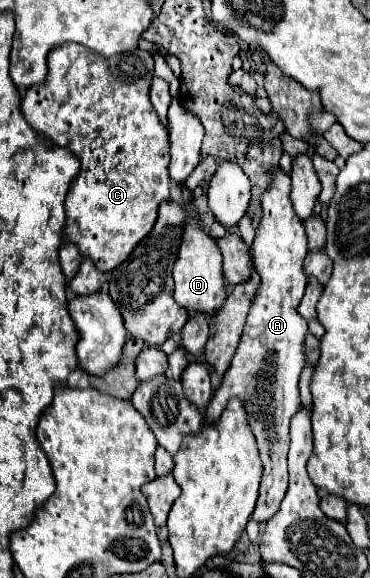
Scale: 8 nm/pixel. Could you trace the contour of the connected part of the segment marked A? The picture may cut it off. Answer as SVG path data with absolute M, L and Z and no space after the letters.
M281 169L271 171L271 183L261 197L261 221L253 239L253 265L261 277L261 287L253 299L241 343L235 351L231 367L223 375L223 383L213 393L211 403L205 411L209 423L217 421L231 397L241 397L245 409L249 411L249 423L257 439L259 457L263 461L263 479L259 489L259 499L251 519L263 523L279 511L279 503L287 493L287 451L289 451L289 423L299 411L299 375L305 367L303 339L307 335L307 323L297 313L299 301L307 287L307 277L303 275L303 259L307 255L305 225L297 217L291 203L291 179Z

